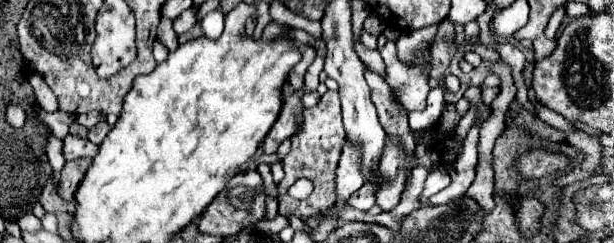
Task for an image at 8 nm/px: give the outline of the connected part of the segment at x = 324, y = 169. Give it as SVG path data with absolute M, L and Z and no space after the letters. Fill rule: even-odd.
M327 91L315 107L305 109L303 119L305 119L303 131L291 139L291 151L283 159L285 177L277 185L279 195L281 195L281 203L279 203L279 213L281 215L293 213L297 217L301 217L301 215L305 217L305 215L313 215L319 209L329 207L329 205L335 203L335 171L337 171L337 165L339 165L339 159L341 159L341 149L343 149L343 143L345 143L345 129L343 129L343 121L341 121L339 95L335 91ZM299 177L307 177L315 185L313 193L305 201L297 201L297 199L291 199L289 195L285 195L287 189L291 187L291 183Z

